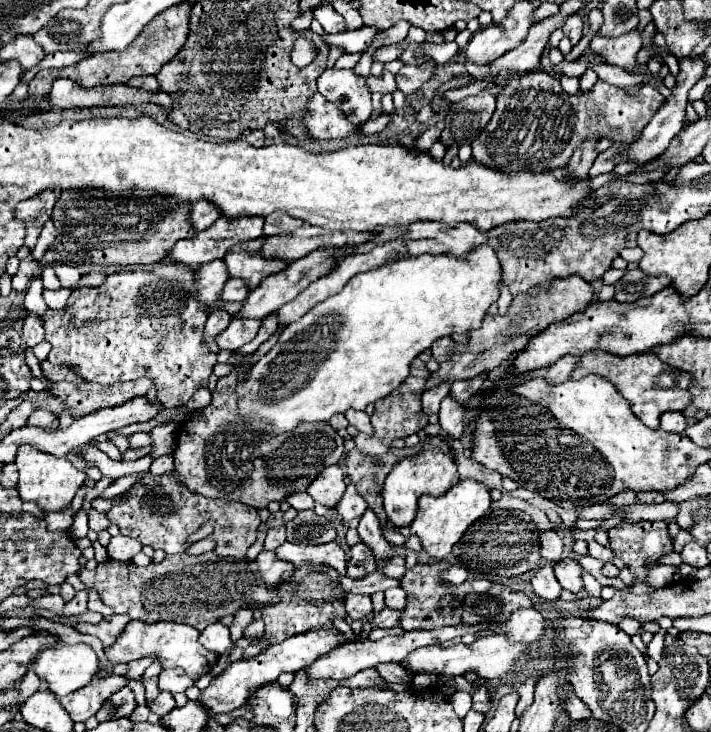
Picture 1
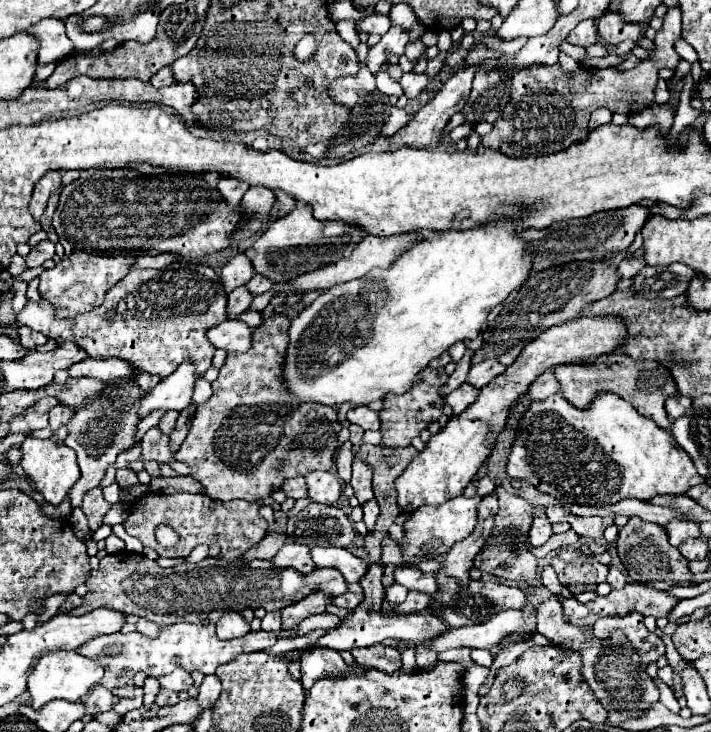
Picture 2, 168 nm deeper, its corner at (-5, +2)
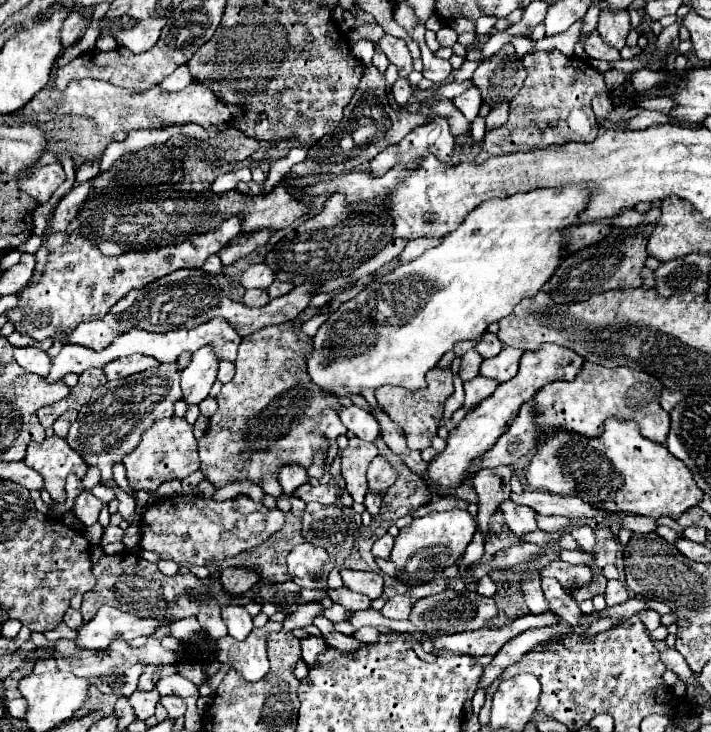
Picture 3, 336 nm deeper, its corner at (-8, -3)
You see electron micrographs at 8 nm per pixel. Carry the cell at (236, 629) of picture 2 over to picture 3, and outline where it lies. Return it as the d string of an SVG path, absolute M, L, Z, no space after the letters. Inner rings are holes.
M230 604L230 606L222 608L222 620L228 626L228 634L236 640L244 640L254 628L252 616L248 614L248 610L238 604Z

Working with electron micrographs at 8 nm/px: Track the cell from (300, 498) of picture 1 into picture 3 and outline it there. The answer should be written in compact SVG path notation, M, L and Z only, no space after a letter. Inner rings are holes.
M286 464L286 466L282 466L280 472L278 472L278 482L280 482L282 490L284 490L286 494L290 494L290 492L294 492L298 486L302 486L304 482L308 482L308 474L306 474L306 470L304 470L302 466L298 466L298 464Z

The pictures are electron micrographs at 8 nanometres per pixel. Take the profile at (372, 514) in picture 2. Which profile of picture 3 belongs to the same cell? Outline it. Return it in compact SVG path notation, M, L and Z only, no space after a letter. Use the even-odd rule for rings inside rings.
M368 490L368 492L366 492L364 504L366 504L366 510L368 510L372 516L376 516L376 512L380 510L380 502L382 502L382 492L374 492L374 490Z

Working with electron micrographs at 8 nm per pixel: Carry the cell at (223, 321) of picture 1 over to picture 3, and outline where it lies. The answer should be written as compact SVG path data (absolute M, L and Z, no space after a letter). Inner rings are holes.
M256 288L256 290L246 290L246 294L244 294L246 306L266 306L268 302L270 302L270 296L266 290Z

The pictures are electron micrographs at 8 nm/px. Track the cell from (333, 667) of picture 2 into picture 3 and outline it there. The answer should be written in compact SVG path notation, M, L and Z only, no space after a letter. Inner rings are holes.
M308 636L308 638L302 638L300 640L300 646L302 646L302 660L312 666L316 662L316 656L322 652L322 648L326 646L322 638L318 636Z

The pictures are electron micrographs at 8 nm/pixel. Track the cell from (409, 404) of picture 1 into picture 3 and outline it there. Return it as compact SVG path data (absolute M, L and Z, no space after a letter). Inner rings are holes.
M438 366L432 368L426 374L426 382L428 382L428 386L424 390L406 390L406 388L398 388L398 386L380 386L376 390L378 404L388 412L388 416L394 422L398 422L404 428L408 448L416 448L416 450L424 450L432 444L432 438L436 436L438 422L440 422L442 412L444 412L444 402L454 392L450 368L444 368L444 370Z

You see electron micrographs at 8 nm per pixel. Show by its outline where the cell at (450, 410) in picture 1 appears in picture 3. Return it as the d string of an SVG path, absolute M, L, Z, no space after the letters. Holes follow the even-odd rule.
M476 376L474 380L464 382L464 390L466 390L466 400L464 400L464 408L474 408L478 406L484 398L488 398L494 390L496 390L498 382L484 378L484 376Z

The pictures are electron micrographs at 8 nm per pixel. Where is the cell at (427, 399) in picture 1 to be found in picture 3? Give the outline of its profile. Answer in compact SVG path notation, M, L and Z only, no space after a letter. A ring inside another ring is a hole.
M470 348L464 356L462 356L462 364L460 364L460 378L462 380L472 380L472 378L476 378L478 374L480 374L480 364L482 364L482 356L474 350L474 348Z

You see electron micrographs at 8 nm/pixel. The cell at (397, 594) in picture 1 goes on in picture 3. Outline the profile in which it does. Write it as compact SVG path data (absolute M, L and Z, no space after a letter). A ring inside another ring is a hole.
M402 594L402 596L390 598L386 606L380 610L380 614L392 620L406 620L410 616L410 608L412 608L412 598Z

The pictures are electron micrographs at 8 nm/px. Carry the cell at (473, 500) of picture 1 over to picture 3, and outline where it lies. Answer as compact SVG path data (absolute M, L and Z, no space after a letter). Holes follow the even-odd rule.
M450 510L450 512L432 512L424 518L412 520L410 526L402 528L396 536L390 560L396 564L396 578L404 584L424 584L428 578L436 576L444 568L456 564L456 560L464 554L476 532L476 522L466 510Z

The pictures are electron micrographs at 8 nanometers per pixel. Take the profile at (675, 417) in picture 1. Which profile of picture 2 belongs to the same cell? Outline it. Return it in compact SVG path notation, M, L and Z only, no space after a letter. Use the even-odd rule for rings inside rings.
M677 395L677 397L665 401L665 409L667 409L667 415L669 415L671 423L677 421L679 417L683 417L689 407L691 407L691 399L683 397L683 395Z

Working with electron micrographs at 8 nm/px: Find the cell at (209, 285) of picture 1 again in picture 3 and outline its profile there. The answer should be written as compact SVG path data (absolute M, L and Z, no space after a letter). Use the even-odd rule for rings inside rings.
M254 264L240 276L240 284L244 288L268 288L272 282L274 282L274 272L266 264Z

